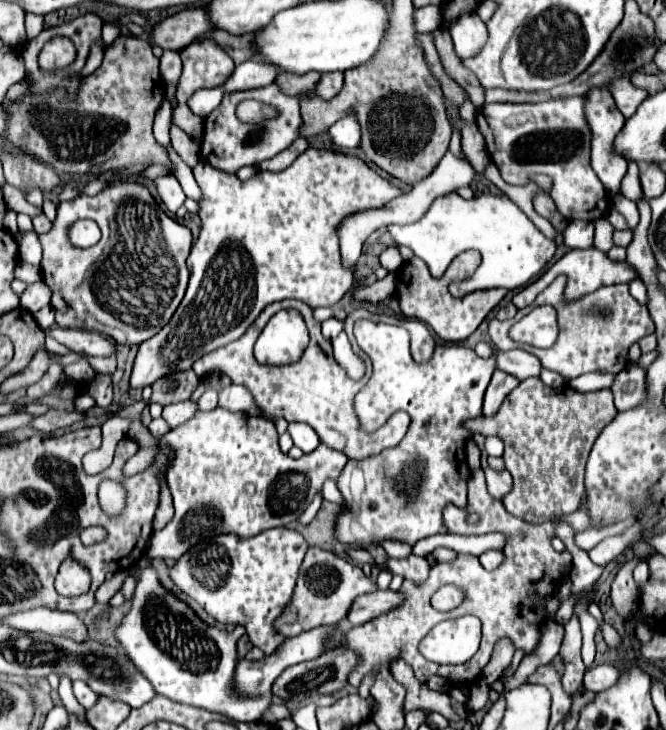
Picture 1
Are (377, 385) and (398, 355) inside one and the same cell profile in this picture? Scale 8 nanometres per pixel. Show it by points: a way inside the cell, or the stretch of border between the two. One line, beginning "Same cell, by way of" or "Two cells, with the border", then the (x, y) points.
Same cell, by way of (390, 370)

